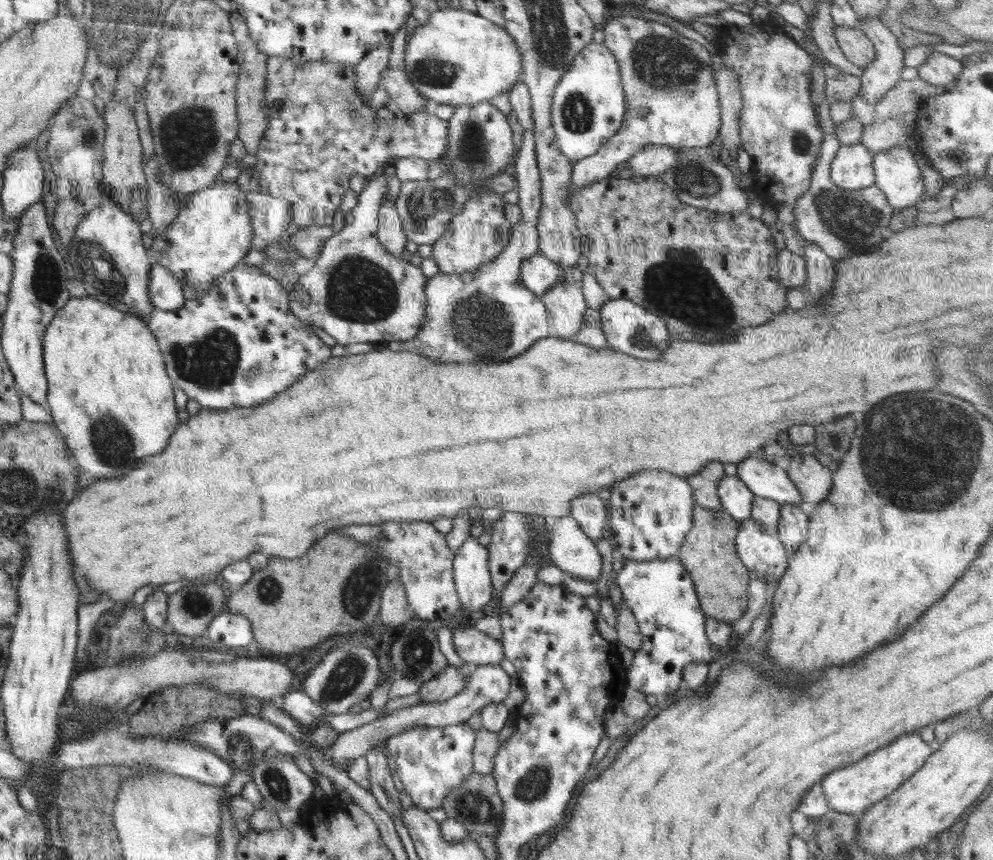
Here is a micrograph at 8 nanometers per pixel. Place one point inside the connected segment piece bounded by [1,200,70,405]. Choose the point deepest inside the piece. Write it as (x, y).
(37, 291)

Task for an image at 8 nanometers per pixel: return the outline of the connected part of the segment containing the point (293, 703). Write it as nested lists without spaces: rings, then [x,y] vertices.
[[[303,690],[286,693],[280,697],[278,704],[284,713],[288,713],[306,729],[312,726],[322,726],[323,718],[328,714]]]

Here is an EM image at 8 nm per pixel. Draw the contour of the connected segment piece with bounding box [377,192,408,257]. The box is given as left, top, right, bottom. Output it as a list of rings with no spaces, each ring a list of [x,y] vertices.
[[[387,192],[383,196],[378,218],[377,237],[380,244],[394,256],[400,257],[408,240],[403,231],[402,217],[388,199]]]

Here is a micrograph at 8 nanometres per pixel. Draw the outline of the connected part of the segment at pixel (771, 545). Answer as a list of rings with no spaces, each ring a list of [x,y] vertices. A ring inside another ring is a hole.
[[[752,517],[738,523],[735,545],[740,562],[754,578],[774,586],[788,568],[788,550],[777,533],[765,531]]]

